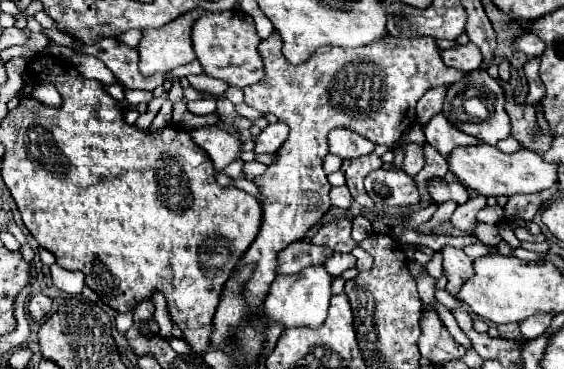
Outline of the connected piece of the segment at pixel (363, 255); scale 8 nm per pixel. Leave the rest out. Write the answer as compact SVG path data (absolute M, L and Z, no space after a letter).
M354 248L354 250L352 250L352 254L358 258L358 264L356 264L356 268L358 268L360 272L366 272L366 270L370 270L370 268L372 268L374 260L372 260L372 256L370 256L368 252L364 252L362 248Z

